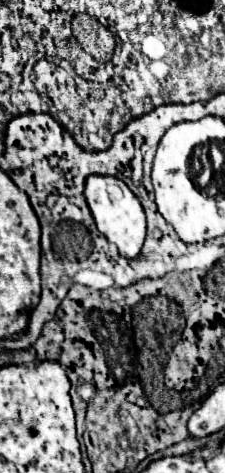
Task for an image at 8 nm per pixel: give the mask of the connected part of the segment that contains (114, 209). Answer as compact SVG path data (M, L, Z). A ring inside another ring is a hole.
M90 176L86 180L86 200L90 206L90 212L96 220L98 230L108 238L108 242L118 246L118 252L124 258L136 258L142 250L144 236L146 236L146 216L140 200L134 196L134 192L114 176Z

